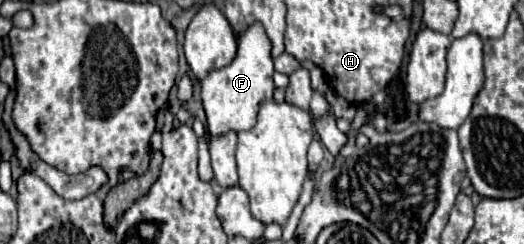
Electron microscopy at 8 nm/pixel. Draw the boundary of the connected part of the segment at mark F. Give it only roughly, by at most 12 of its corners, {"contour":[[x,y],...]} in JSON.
{"contour":[[260,23],[236,59],[202,79],[212,137],[250,131],[272,99],[274,61]]}

